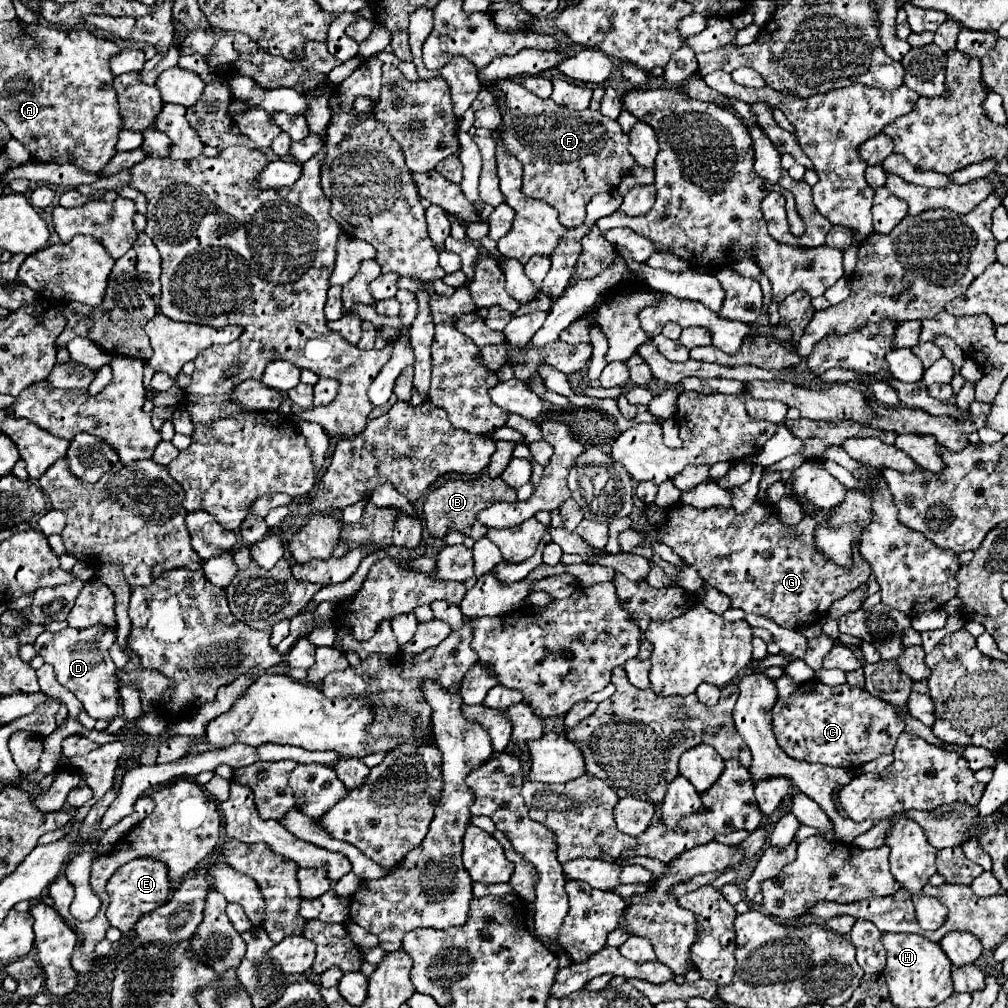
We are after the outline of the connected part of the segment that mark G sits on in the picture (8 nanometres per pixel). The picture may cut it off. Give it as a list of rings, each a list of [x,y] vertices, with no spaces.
[[[753,503],[747,515],[727,511],[727,509],[695,509],[689,505],[679,505],[677,509],[671,511],[667,523],[663,525],[665,533],[661,531],[661,541],[669,545],[687,565],[695,567],[707,585],[725,593],[731,599],[731,607],[743,609],[745,613],[763,615],[775,621],[779,627],[801,629],[809,623],[823,619],[833,601],[855,591],[871,575],[869,565],[859,557],[857,547],[853,547],[853,557],[855,557],[853,571],[845,571],[843,567],[829,563],[829,559],[817,553],[815,541],[813,541],[813,529],[815,525],[823,523],[825,517],[827,517],[827,511],[809,515],[799,523],[795,531],[791,531],[781,525],[773,505]]]

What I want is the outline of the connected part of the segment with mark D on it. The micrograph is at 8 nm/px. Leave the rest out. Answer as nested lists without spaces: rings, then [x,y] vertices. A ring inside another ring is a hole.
[[[87,627],[87,629],[63,629],[59,633],[43,631],[37,641],[35,649],[55,667],[57,681],[67,687],[75,697],[83,703],[85,711],[91,719],[111,721],[119,715],[119,681],[117,681],[117,667],[109,657],[109,647],[115,643],[115,631],[105,627]]]

